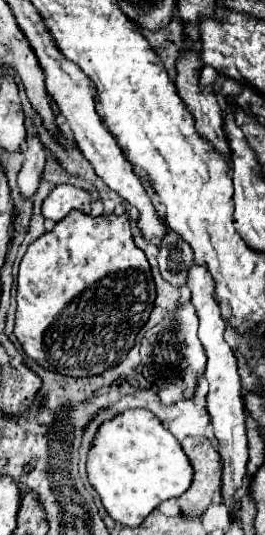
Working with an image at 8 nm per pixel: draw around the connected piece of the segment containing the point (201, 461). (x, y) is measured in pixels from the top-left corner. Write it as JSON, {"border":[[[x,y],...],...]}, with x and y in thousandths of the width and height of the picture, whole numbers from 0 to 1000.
{"border":[[[702,817],[687,839],[725,865],[732,895],[709,918],[664,933],[679,963],[755,966],[792,940],[838,936],[838,858],[785,817]]]}

